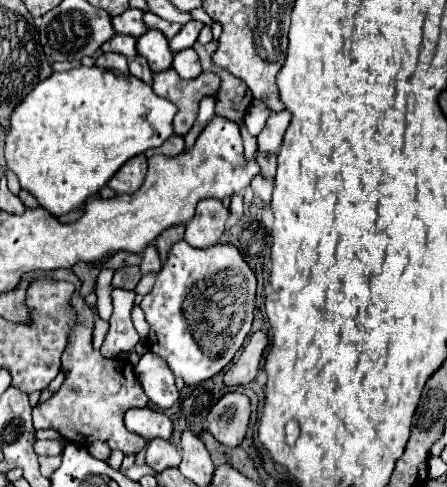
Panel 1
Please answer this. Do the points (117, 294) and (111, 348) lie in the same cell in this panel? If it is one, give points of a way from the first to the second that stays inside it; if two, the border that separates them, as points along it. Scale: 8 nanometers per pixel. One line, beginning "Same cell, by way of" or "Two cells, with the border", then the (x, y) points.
Same cell, by way of (116, 317)

